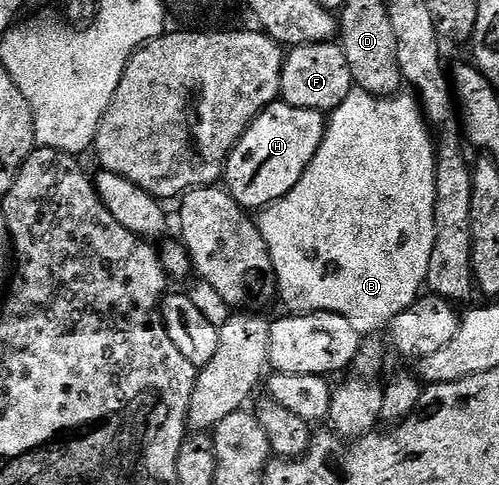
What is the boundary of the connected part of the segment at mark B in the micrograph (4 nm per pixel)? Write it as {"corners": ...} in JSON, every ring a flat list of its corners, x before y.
{"corners":[[354,88,329,115,322,143,318,146,316,156,308,164,304,176,300,176,296,188,292,188,292,192,288,192,280,201,266,207,256,218,258,230,264,236,264,244,268,244,270,249,276,294,280,302,282,298,287,311,296,314,314,314,317,310,332,312,336,316,344,316,344,320,348,320,348,324,356,328,359,336,372,336,381,326,382,329,389,327,393,318,400,316,404,308,408,308,420,297,428,276,428,260,432,260,432,244,436,244,436,142,433,137,430,139,429,132,431,133,417,101,406,92,388,98,377,98]]}

